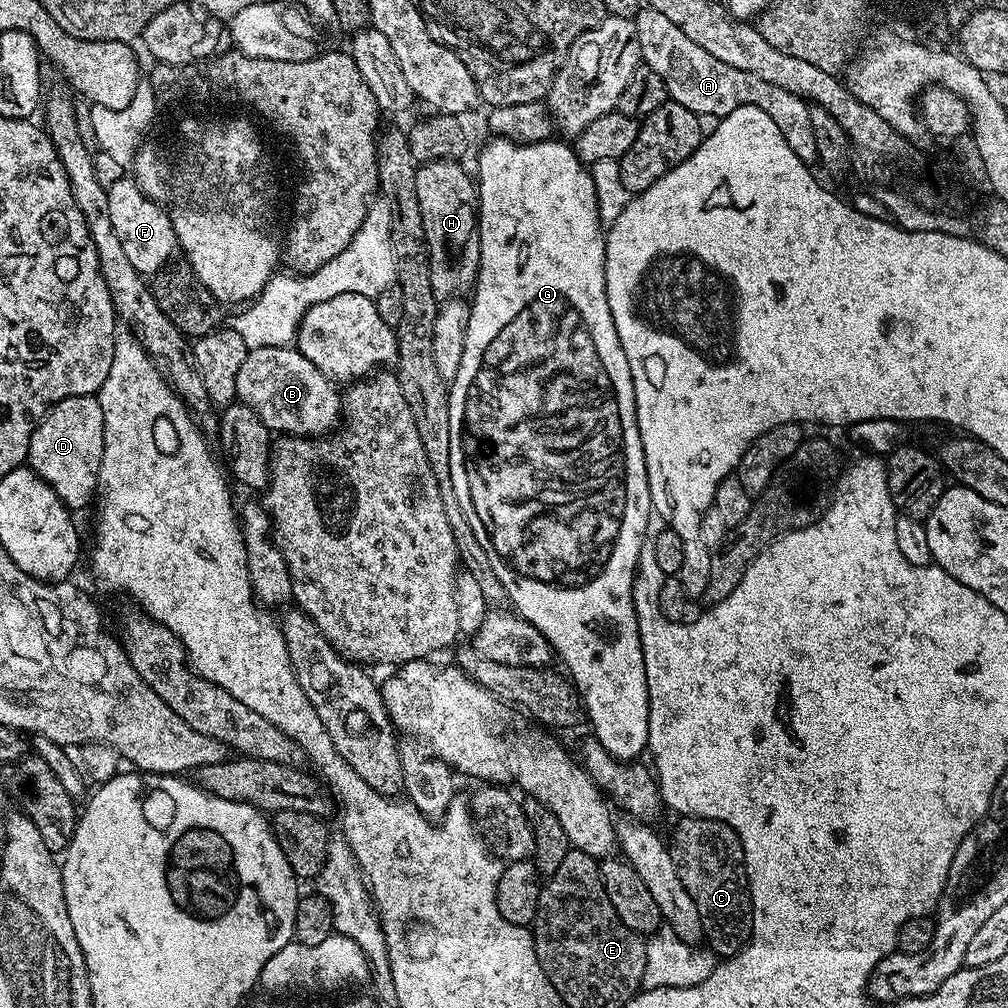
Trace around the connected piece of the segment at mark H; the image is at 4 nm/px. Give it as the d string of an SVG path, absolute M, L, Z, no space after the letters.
M434 160L421 163L416 169L418 206L422 210L422 226L426 230L430 286L437 301L454 300L473 291L480 272L480 226L478 223L478 184L468 177L466 169L456 160Z

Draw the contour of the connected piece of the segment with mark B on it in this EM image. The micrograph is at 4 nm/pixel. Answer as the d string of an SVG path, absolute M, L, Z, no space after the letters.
M266 346L251 349L246 362L242 362L238 369L236 400L250 406L250 410L254 410L258 418L262 418L269 433L286 436L327 436L342 420L342 396L332 388L335 388L333 381L327 380L322 370L318 370L318 366L314 366L314 362L310 362L310 358L306 358L299 348Z

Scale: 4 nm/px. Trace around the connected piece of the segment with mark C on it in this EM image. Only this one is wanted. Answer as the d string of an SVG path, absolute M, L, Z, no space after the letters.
M682 816L675 822L676 829L673 830L672 840L670 836L667 845L674 858L678 878L682 878L682 886L686 886L690 898L694 898L694 906L698 906L707 947L714 950L717 957L731 958L752 936L752 899L748 893L748 875L744 869L744 851L740 836L730 825L723 824L721 820Z

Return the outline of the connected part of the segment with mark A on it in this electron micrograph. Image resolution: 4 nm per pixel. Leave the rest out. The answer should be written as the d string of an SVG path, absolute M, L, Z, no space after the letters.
M641 7L634 19L643 63L654 70L658 78L662 78L669 97L676 103L686 106L686 110L696 115L716 114L720 117L729 116L731 112L738 112L742 106L752 104L759 111L770 114L774 122L778 122L778 130L786 138L788 151L794 153L797 160L812 162L817 159L809 105L800 97L778 86L770 86L770 82L762 82L762 78L746 74L746 70L718 62L714 54L706 54L702 46L690 42L690 38L686 38L686 34L682 34L682 30L678 30L670 18L658 14L658 10Z

